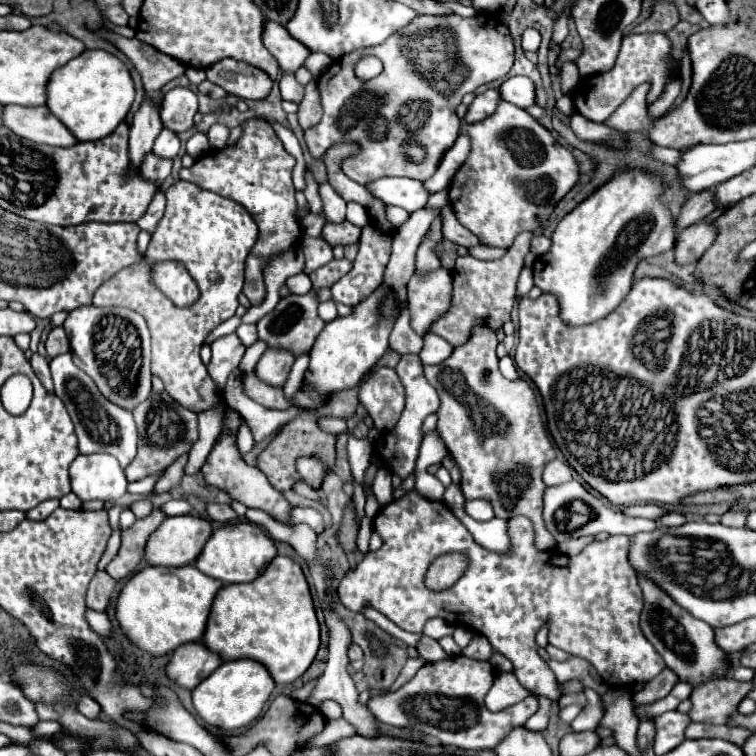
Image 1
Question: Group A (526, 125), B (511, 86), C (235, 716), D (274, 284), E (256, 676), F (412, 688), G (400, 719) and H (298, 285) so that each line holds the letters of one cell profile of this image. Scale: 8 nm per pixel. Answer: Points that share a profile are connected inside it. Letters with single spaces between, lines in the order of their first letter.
A
B
C E
D
F G
H

